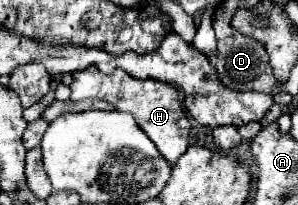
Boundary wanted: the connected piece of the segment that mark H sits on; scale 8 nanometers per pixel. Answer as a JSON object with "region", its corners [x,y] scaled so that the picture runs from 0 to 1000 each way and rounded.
{"region":[[[292,332],[279,351],[245,351],[238,400],[238,478],[245,498],[265,498],[279,478],[332,478],[386,517],[386,537],[413,537],[446,556],[466,624],[520,693],[527,732],[587,800],[601,761],[634,712],[634,634],[641,605],[621,576],[621,537],[601,498],[601,449],[574,410],[547,410],[534,390],[466,390],[446,371],[426,371],[426,351],[379,351],[372,371],[346,371],[326,332]]]}

